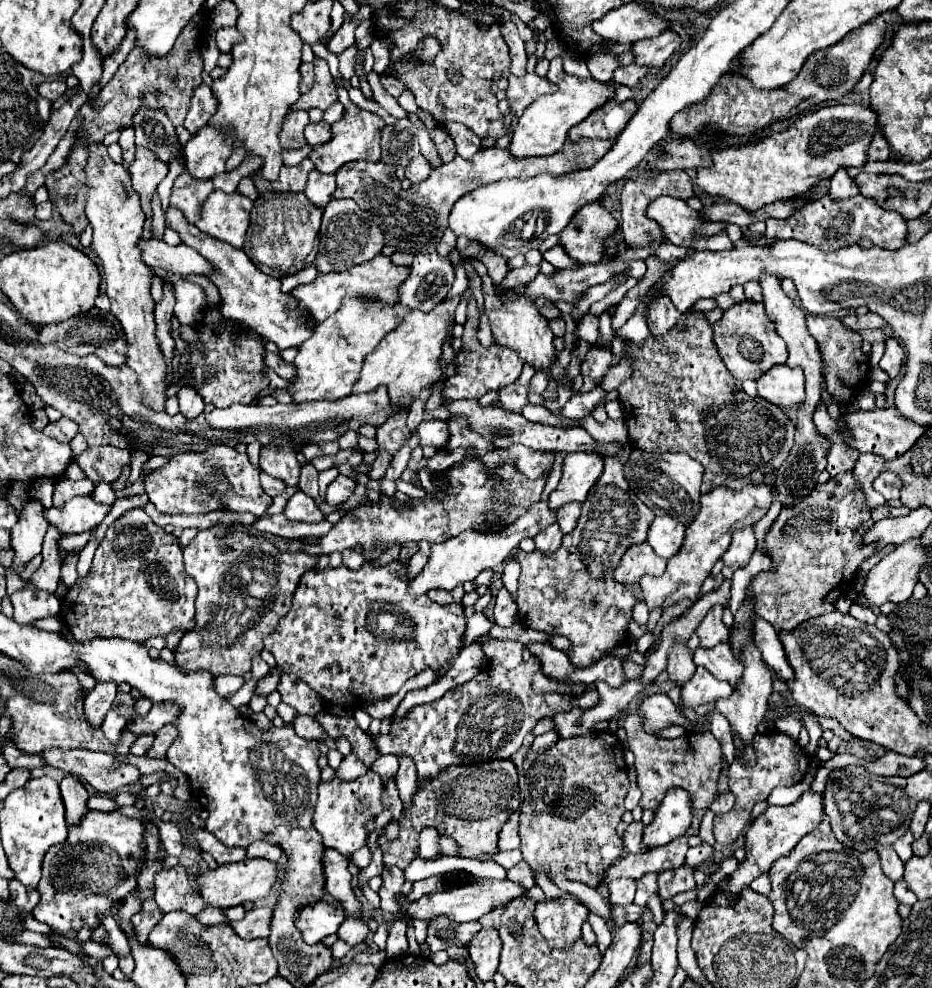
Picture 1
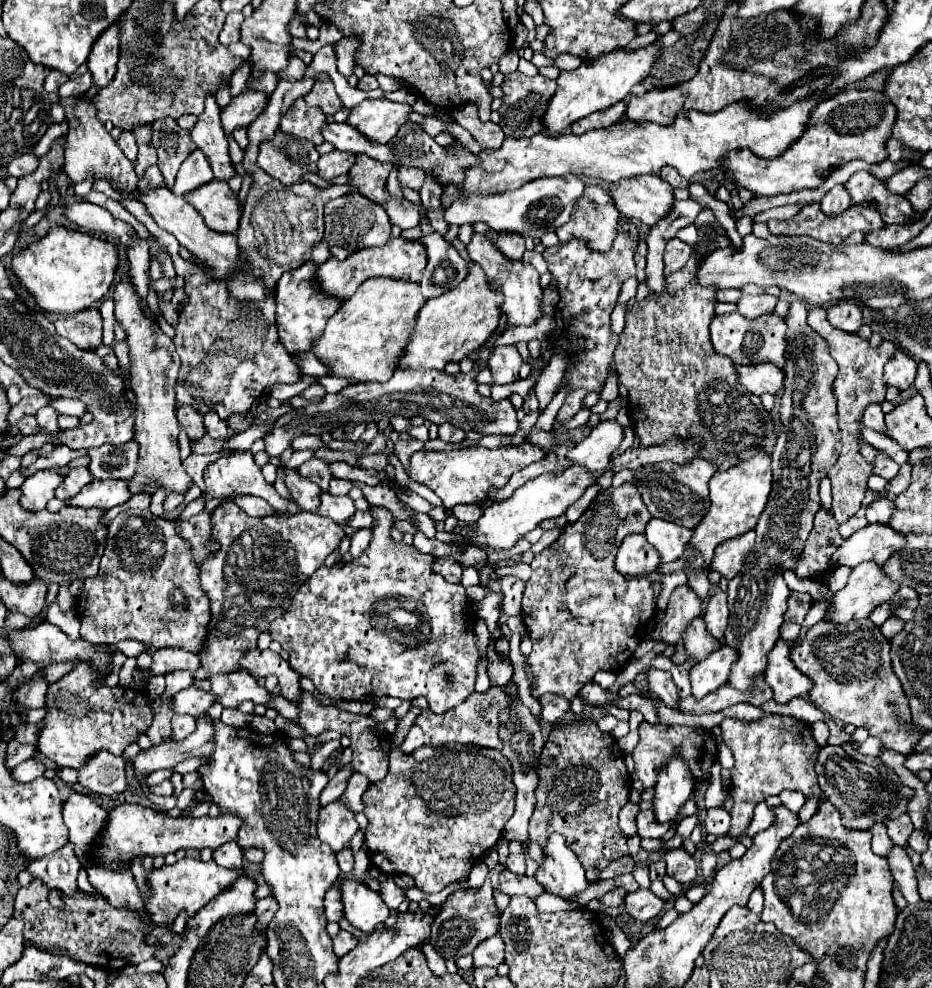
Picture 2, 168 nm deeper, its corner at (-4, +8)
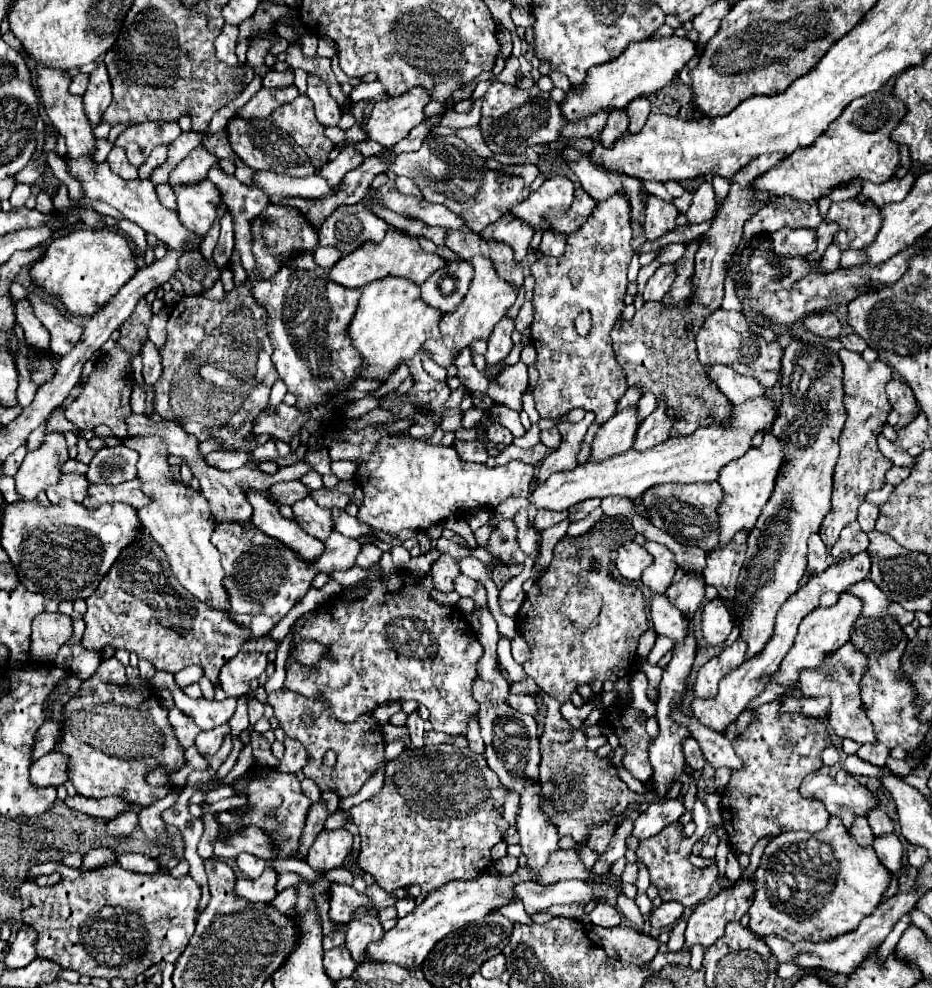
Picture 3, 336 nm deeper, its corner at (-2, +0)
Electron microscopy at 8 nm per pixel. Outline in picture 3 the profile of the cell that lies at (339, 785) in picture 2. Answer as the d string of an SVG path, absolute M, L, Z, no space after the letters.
M315 802L311 806L311 812L307 814L307 822L305 822L305 828L303 828L303 836L299 840L299 860L307 858L307 852L313 846L315 836L323 830L327 816L329 814L327 814L327 808L325 808L325 802Z

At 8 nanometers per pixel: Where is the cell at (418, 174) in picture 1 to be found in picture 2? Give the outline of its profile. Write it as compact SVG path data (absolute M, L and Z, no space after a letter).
M407 168L407 170L399 170L399 182L403 188L413 188L419 190L423 184L423 172L419 172L419 168Z

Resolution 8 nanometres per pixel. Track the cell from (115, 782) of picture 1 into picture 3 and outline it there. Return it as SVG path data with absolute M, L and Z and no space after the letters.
M223 724L223 726L217 726L213 730L207 730L207 732L201 732L195 740L197 748L201 754L215 754L221 744L223 744L223 738L225 734L229 734L229 724Z

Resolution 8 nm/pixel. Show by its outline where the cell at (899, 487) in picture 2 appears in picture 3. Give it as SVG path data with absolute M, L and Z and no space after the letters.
M893 466L893 468L887 472L887 482L893 484L893 486L897 486L897 484L901 484L907 476L909 476L909 468L897 468L897 466Z

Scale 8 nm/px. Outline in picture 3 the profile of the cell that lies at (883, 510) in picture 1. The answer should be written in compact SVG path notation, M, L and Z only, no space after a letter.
M863 502L859 506L859 516L857 516L857 522L861 526L863 532L871 532L875 528L875 522L877 522L877 516L879 516L879 508L871 502Z

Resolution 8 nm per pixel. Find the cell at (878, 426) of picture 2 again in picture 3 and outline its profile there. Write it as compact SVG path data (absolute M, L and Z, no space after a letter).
M879 436L877 442L879 442L879 450L881 450L895 466L907 466L907 468L913 466L913 456L909 456L903 448L899 448L897 444L889 442L889 440L883 438L883 436Z

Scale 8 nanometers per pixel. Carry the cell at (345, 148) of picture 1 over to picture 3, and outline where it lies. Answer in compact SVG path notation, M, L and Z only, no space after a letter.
M415 88L397 98L381 100L373 106L369 120L361 124L361 128L383 148L393 148L411 132L411 128L425 120L425 106L429 102L431 96L427 96L423 88Z

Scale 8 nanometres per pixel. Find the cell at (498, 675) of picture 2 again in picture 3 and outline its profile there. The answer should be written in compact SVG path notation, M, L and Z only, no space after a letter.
M459 574L459 578L455 580L455 590L459 596L473 598L475 610L479 612L479 622L481 622L477 638L479 638L481 646L485 648L485 654L481 656L481 660L477 664L479 678L473 684L473 698L479 702L479 726L481 726L481 736L485 740L487 766L499 776L501 784L505 784L507 788L513 788L517 794L521 794L527 778L539 780L541 756L539 756L537 722L533 720L533 716L519 714L505 704L505 698L509 696L509 682L499 672L499 664L497 664L499 634L497 634L497 624L495 624L495 620L489 612L489 606L487 606L485 588L477 580L471 580L465 574Z

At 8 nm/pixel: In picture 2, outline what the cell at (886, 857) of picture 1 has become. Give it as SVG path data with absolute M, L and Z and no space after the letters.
M875 824L873 830L871 830L871 834L873 834L873 852L877 856L885 856L887 858L895 844L893 844L893 840L889 840L885 824Z

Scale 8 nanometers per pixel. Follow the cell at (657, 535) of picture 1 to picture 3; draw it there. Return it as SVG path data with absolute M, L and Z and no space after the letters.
M647 542L645 550L653 556L653 564L641 574L641 582L649 590L663 594L669 588L673 574L677 570L675 556L667 546L657 544L657 542Z

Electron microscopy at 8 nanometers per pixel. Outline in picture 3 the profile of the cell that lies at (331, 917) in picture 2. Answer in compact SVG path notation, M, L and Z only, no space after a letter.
M331 884L331 908L329 908L329 918L333 922L347 924L351 922L351 916L359 908L373 908L373 900L367 896L357 894L357 891L348 885Z

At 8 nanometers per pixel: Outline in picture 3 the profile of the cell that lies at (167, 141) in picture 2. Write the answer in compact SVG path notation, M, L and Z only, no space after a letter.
M161 184L161 186L157 188L157 196L159 196L159 200L165 204L165 208L175 210L175 194L171 192L171 186L169 186L169 184Z

